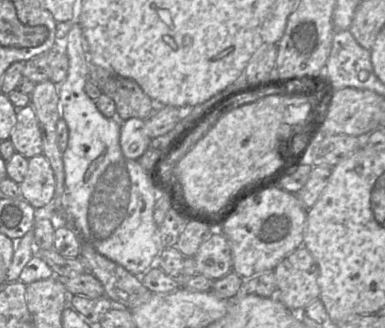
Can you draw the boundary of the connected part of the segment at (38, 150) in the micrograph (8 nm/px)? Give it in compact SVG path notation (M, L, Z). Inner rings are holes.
M31 104L17 110L16 124L10 134L15 152L27 159L42 154L42 137Z

